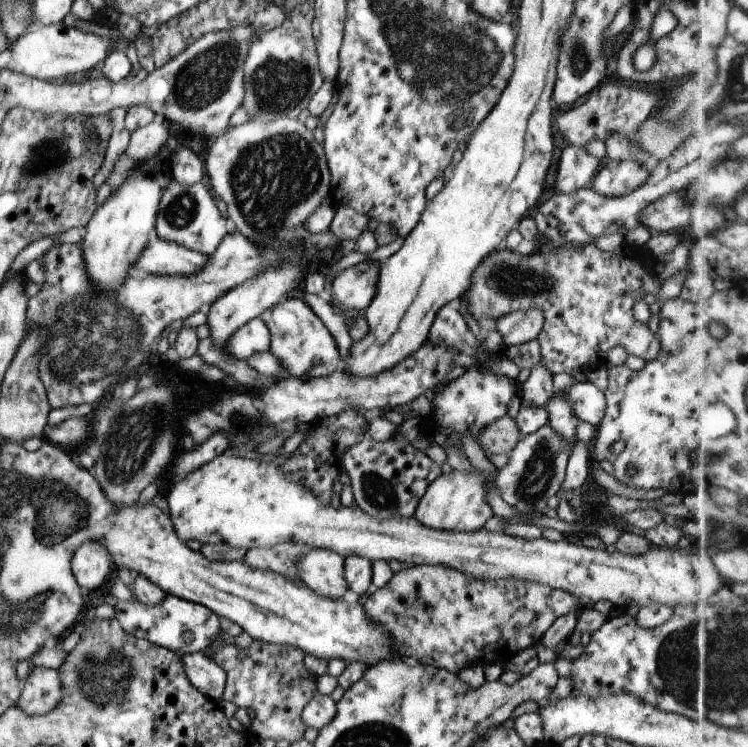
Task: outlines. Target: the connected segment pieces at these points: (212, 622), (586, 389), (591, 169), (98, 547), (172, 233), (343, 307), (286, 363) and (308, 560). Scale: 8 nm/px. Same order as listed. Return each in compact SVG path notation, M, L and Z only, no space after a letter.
M170 594L165 595L164 600L157 605L116 600L113 606L116 620L128 634L149 640L179 656L208 651L217 635L222 632L221 618L215 612L204 605Z
M587 379L569 385L564 390L565 397L579 420L597 427L607 407L605 394Z
M568 145L560 158L555 194L572 194L590 187L598 174L598 166L600 159L590 155L584 147Z
M88 541L73 554L71 571L76 588L96 590L109 579L112 562L109 552L100 543Z
M174 178L169 182L167 189L163 190L160 197L155 228L160 239L208 256L218 248L222 239L228 234L226 219L222 217L216 207L209 184L203 181L195 187L180 184Z
M364 260L351 267L341 271L336 275L332 281L333 291L327 297L330 305L334 308L335 312L344 314L348 317L363 313L374 298L377 291L379 274L381 272L381 262Z
M283 299L261 317L270 329L269 350L277 356L288 376L307 381L330 376L342 368L343 361L332 334L303 300Z
M314 549L299 563L298 574L306 587L335 601L341 601L349 586L344 572L345 558L328 549Z

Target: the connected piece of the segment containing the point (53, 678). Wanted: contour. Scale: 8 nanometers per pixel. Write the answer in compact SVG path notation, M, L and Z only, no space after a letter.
M33 666L32 673L22 682L16 702L19 713L28 716L45 715L63 699L63 686L56 669Z

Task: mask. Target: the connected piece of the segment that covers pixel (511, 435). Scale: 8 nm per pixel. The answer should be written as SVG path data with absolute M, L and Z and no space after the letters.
M506 414L488 425L486 430L481 431L476 440L486 456L505 454L508 457L517 447L520 437L522 433L519 431L516 420Z

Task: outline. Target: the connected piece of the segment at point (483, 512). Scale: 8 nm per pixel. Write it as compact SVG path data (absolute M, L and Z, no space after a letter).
M476 468L471 474L453 471L451 476L442 474L430 483L413 516L424 526L437 531L473 533L484 529L486 520L494 516L492 507L486 501L484 478Z

